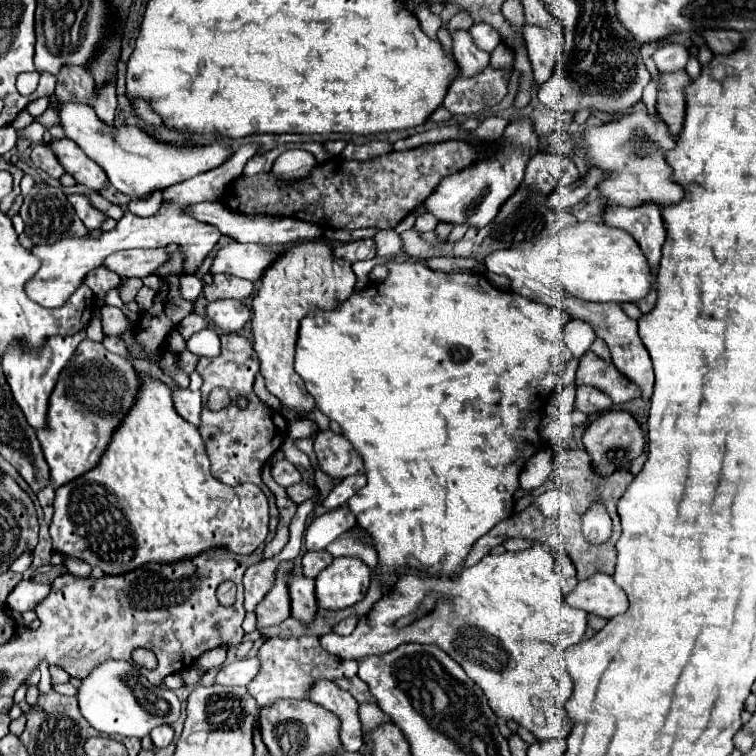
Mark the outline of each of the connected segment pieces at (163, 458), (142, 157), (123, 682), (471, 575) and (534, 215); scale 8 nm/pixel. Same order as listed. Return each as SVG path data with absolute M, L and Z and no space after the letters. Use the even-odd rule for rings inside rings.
M138 372L138 380L140 380L140 388L136 392L134 404L126 412L126 416L122 418L120 426L114 430L110 444L104 450L100 462L92 470L82 474L82 478L78 476L78 478L70 480L66 486L56 488L54 516L52 516L52 524L50 524L50 536L52 536L52 542L54 542L54 550L60 550L66 556L82 558L90 566L102 568L104 574L124 574L126 570L134 570L134 568L138 568L146 562L176 562L178 558L194 556L200 550L208 550L212 546L226 546L236 554L254 552L266 540L266 534L268 534L268 500L266 500L264 492L254 484L240 484L240 486L232 488L232 486L226 486L226 484L214 480L212 474L210 474L210 462L208 462L206 448L204 448L204 442L200 438L200 432L198 432L196 426L192 426L190 422L186 422L184 418L180 418L176 414L172 398L170 398L170 388L162 380L158 380L158 378L154 378L146 372Z
M56 94L48 98L50 106L54 106L54 110L58 112L60 126L64 128L66 138L74 140L96 164L100 164L112 186L128 196L142 198L152 190L164 190L172 184L184 182L196 174L220 166L230 156L228 146L222 142L214 142L210 146L184 146L184 148L160 144L158 140L150 138L136 126L122 126L122 128L106 126L96 116L90 104L62 102Z
M106 660L82 680L82 686L78 688L78 706L82 716L98 732L136 738L148 736L156 726L172 726L180 718L178 696L168 688L164 690L164 686L150 684L146 676L138 672L138 668L132 668L130 662L122 660Z
M532 542L532 546L530 548L526 548L526 550L520 550L520 552L504 552L504 554L500 554L500 556L494 556L494 554L486 554L478 564L474 564L472 568L464 568L462 572L458 572L456 576L442 576L442 578L430 578L430 580L424 580L424 578L418 578L418 576L414 576L414 574L402 574L400 578L398 578L398 582L396 582L396 586L394 586L394 590L388 594L384 594L374 606L372 606L372 610L368 612L368 616L362 616L355 628L354 632L349 636L340 636L334 632L325 634L320 638L320 642L322 642L322 647L325 650L328 650L330 654L334 654L334 656L338 656L338 658L342 658L342 660L356 660L356 658L362 658L362 656L370 656L370 654L386 654L386 652L390 652L390 650L394 650L396 646L400 646L400 644L406 644L406 642L418 642L418 644L434 644L434 646L438 646L438 648L442 648L452 660L456 660L464 670L466 670L466 674L470 674L470 678L474 678L474 682L478 682L478 686L484 690L484 694L486 694L486 698L488 698L488 704L490 704L490 708L498 714L498 716L502 716L504 720L516 720L520 726L524 726L524 728L528 728L538 740L550 740L550 738L566 738L568 734L570 734L570 726L572 726L572 722L570 722L570 718L568 718L568 714L566 714L566 702L568 702L568 698L570 698L570 694L572 694L572 678L570 678L570 674L568 674L568 670L566 670L566 662L564 662L564 654L566 654L566 648L570 648L570 646L574 646L574 644L578 644L580 640L582 640L582 636L584 636L584 632L586 632L586 612L582 612L582 610L578 610L578 608L572 608L572 606L568 606L566 604L566 598L564 598L564 592L566 592L566 578L576 578L576 576L562 576L562 574L558 574L558 572L554 572L554 556L552 556L552 550L550 550L550 546L546 546L546 544L542 544L542 542ZM432 592L436 592L436 594L442 594L442 596L452 596L452 604L436 604L428 614L424 614L422 618L416 618L414 622L410 622L408 626L404 626L404 628L396 628L396 620L398 618L402 618L402 616L408 616L408 614L414 614L414 612L418 612L418 608L420 608L420 604L422 604L422 600L428 596L428 594L432 594Z
M520 184L518 190L500 206L500 212L496 214L496 218L486 224L484 228L468 228L466 234L458 240L458 242L450 242L450 244L442 244L442 246L432 246L428 242L424 242L420 238L420 234L414 229L406 230L400 234L400 238L404 240L404 250L410 256L416 258L432 258L432 256L454 256L454 258L472 258L476 262L484 262L484 258L500 248L516 248L522 250L524 242L528 242L530 238L534 238L546 224L548 224L548 216L550 216L550 208L548 208L548 196L540 194L538 190Z

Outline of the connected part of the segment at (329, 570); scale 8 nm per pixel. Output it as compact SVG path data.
M334 558L316 578L318 608L342 610L360 602L370 584L370 568L354 558Z

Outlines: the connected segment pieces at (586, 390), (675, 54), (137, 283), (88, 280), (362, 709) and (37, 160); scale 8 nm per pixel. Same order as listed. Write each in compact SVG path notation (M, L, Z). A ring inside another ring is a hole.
M578 386L576 390L576 402L574 408L584 412L584 414L594 414L600 410L608 410L612 406L610 398L606 394L602 394L598 388L594 386Z
M664 44L656 50L654 54L654 62L656 68L662 74L672 74L672 72L680 72L686 68L688 62L688 50L684 46L678 44Z
M128 278L128 280L120 286L120 298L122 298L122 302L124 302L124 304L132 302L140 288L142 288L142 280L138 280L138 278Z
M96 268L92 270L86 278L84 278L84 284L98 296L98 298L104 298L106 292L114 286L118 286L120 282L120 276L116 272L110 272L108 268Z
M362 702L358 706L358 714L360 714L360 720L362 720L362 726L364 730L370 730L382 722L388 722L386 716L382 716L382 712L378 710L376 704L368 704L368 702Z
M38 144L36 148L32 148L30 160L32 160L32 164L34 164L36 168L44 170L44 172L46 172L48 176L52 176L52 178L60 178L60 176L64 174L64 168L60 166L58 158L48 150L48 146Z

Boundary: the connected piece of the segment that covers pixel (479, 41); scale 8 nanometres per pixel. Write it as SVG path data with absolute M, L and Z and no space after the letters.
M474 24L474 26L468 30L468 34L472 36L474 44L476 44L478 48L486 50L488 54L492 54L494 48L500 44L498 32L496 32L492 26L488 26L488 24Z

